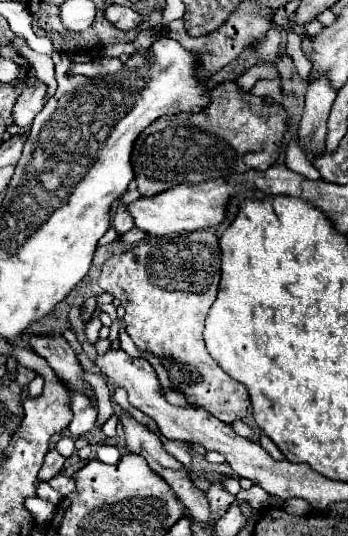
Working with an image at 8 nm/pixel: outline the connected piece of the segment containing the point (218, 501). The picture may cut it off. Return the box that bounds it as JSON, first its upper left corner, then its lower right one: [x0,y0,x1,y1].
[207,483,235,519]

